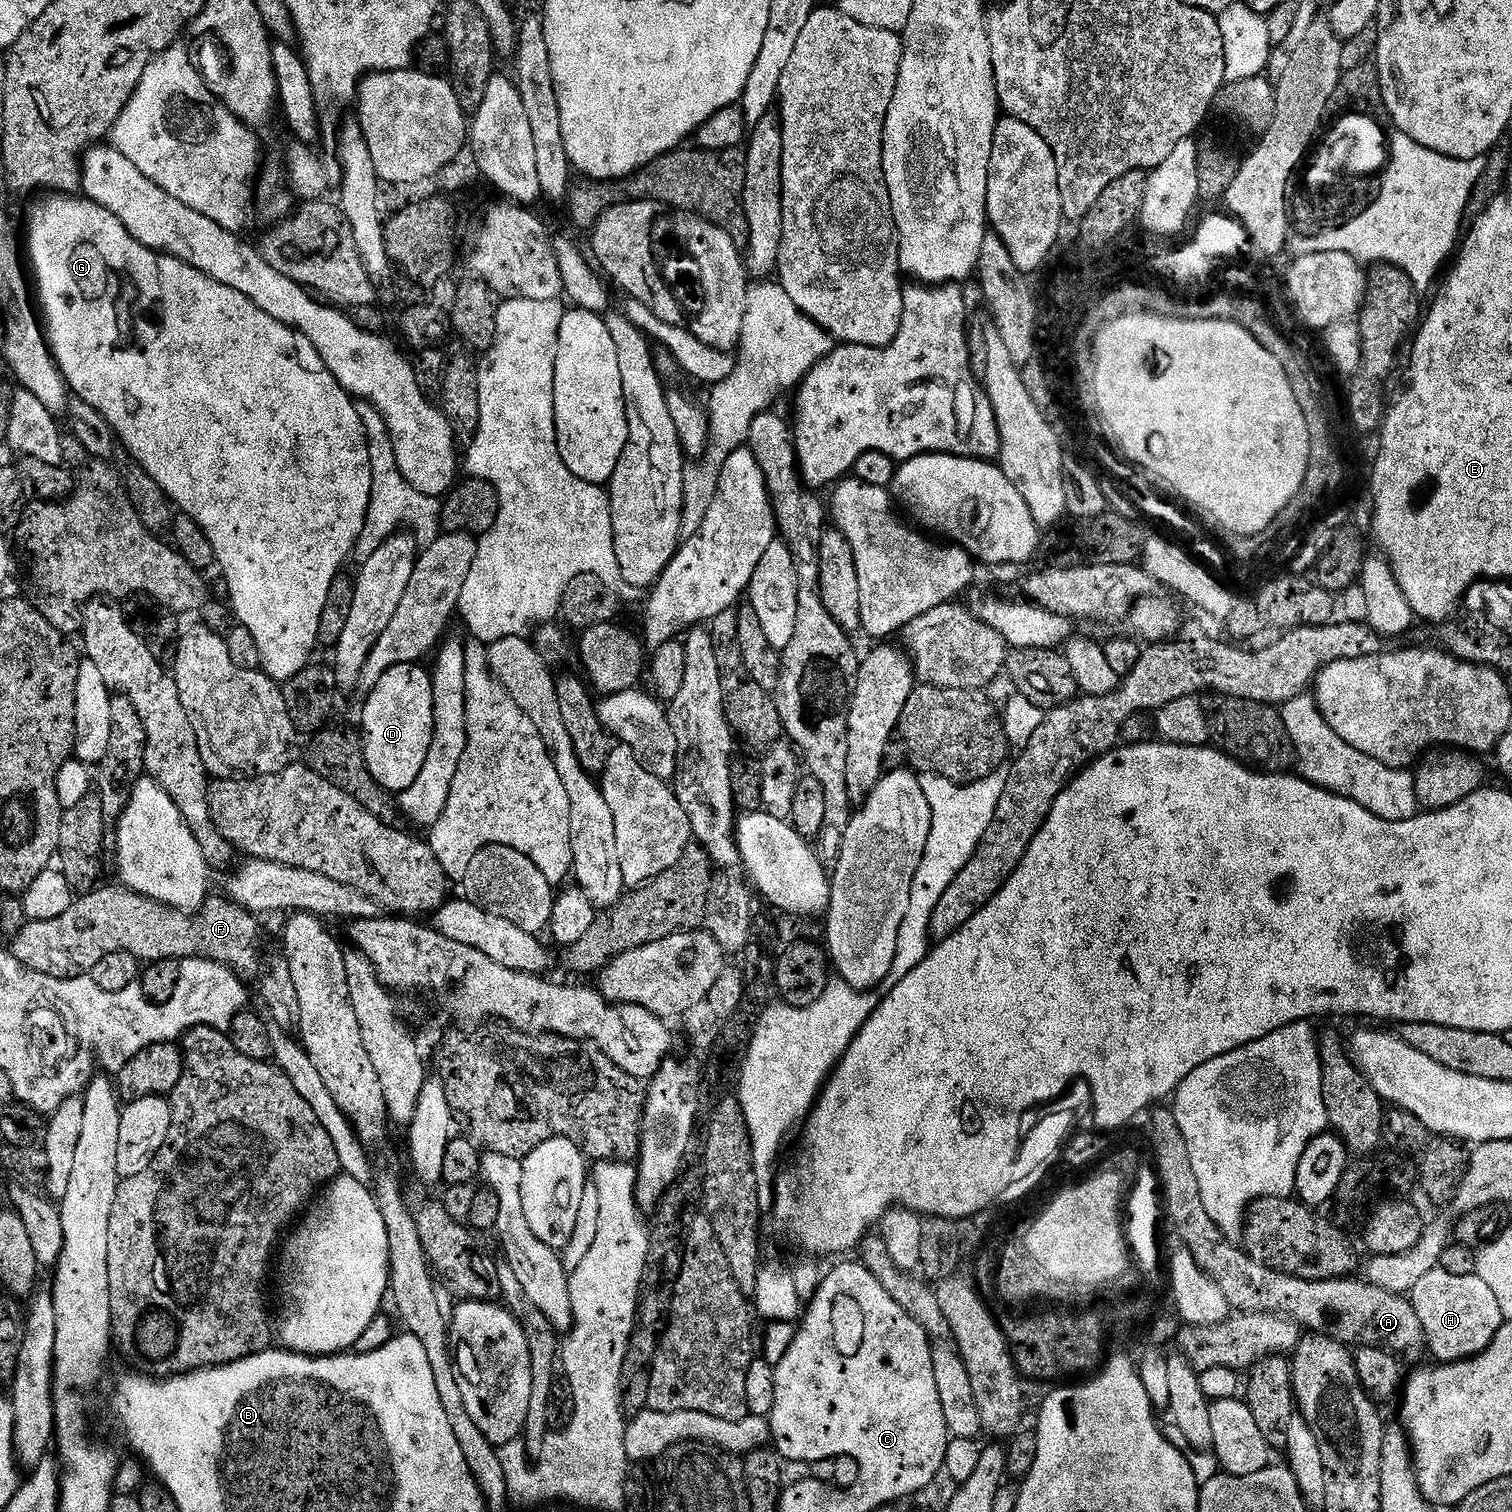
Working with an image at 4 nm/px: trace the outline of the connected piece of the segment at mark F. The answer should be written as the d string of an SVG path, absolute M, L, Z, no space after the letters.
M97 886L94 891L86 892L77 895L72 901L70 910L66 910L66 914L58 914L58 918L50 918L49 920L28 920L24 928L17 936L11 937L10 950L14 954L14 958L18 958L18 962L22 962L22 966L26 966L31 972L38 974L50 974L50 978L58 978L59 980L72 980L83 974L91 973L94 966L98 966L98 962L102 962L102 958L106 958L106 954L118 954L125 952L126 954L134 954L134 958L141 962L153 962L162 959L172 960L190 960L194 956L203 956L206 960L213 960L219 964L225 964L227 968L231 968L237 976L241 978L249 978L248 976L255 977L262 968L262 951L260 952L260 924L253 913L248 912L245 908L238 907L233 904L231 900L225 898L223 895L214 895L205 900L201 905L199 911L195 914L182 912L170 905L160 904L158 901L151 900L149 897L144 897L140 893L132 892L131 889L125 886L117 886L118 888L104 888L105 886Z

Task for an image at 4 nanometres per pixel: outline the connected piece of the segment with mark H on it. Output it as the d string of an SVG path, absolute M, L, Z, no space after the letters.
M1435 1268L1414 1286L1410 1293L1410 1299L1414 1310L1418 1314L1418 1322L1422 1322L1422 1330L1426 1334L1426 1345L1429 1353L1433 1352L1440 1362L1455 1362L1458 1360L1471 1360L1479 1352L1485 1352L1498 1330L1504 1325L1505 1318L1502 1310L1498 1310L1498 1298L1490 1291L1490 1286L1482 1282L1482 1278L1475 1274L1471 1276L1459 1276L1450 1274L1445 1268Z

